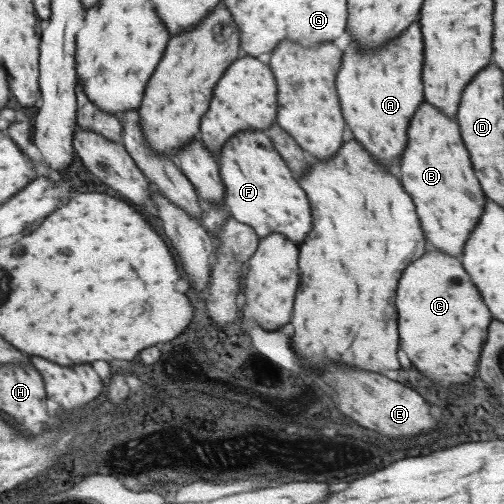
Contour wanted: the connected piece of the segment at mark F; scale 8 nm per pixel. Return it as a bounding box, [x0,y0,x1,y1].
[219,132,311,246]

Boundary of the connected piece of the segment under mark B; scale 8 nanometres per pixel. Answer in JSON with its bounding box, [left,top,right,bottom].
[399,104,484,257]

